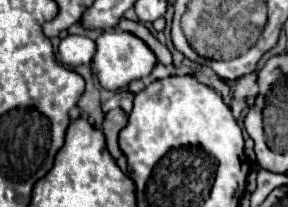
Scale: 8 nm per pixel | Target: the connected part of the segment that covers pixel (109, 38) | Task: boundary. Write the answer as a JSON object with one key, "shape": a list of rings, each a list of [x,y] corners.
{"shape":[[[107,30],[95,40],[95,44],[97,44],[97,52],[93,58],[93,70],[95,70],[101,86],[107,90],[119,90],[119,88],[127,86],[131,80],[145,78],[147,74],[151,74],[151,70],[157,64],[157,58],[151,52],[151,48],[141,38],[133,36],[131,32]]]}

